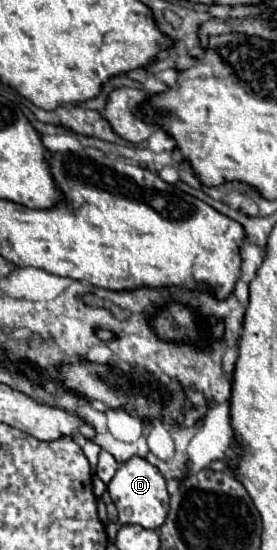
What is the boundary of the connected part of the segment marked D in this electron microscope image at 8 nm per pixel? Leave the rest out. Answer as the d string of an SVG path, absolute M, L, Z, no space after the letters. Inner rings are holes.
M134 455L128 461L120 463L116 475L108 483L108 493L118 509L120 523L136 523L146 529L158 529L164 523L166 511L168 511L168 491L166 491L166 479L146 459Z

